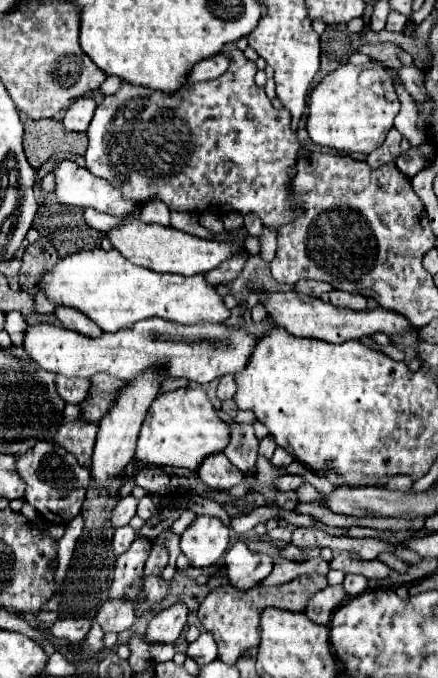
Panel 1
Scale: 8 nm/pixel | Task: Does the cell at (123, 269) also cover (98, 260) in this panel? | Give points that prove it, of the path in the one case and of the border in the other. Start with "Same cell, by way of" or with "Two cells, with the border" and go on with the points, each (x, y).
Same cell, by way of (109, 267)

